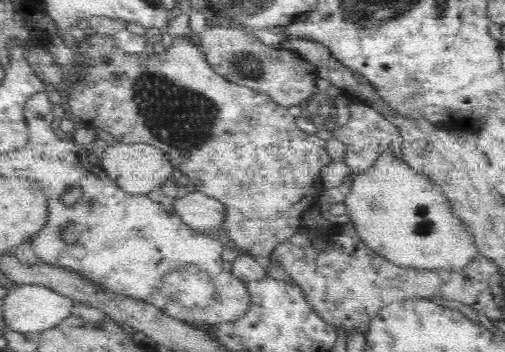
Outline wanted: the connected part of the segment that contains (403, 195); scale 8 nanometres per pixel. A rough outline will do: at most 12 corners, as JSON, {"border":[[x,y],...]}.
{"border":[[393,154],[343,203],[393,264],[458,271],[479,254],[442,189]]}

